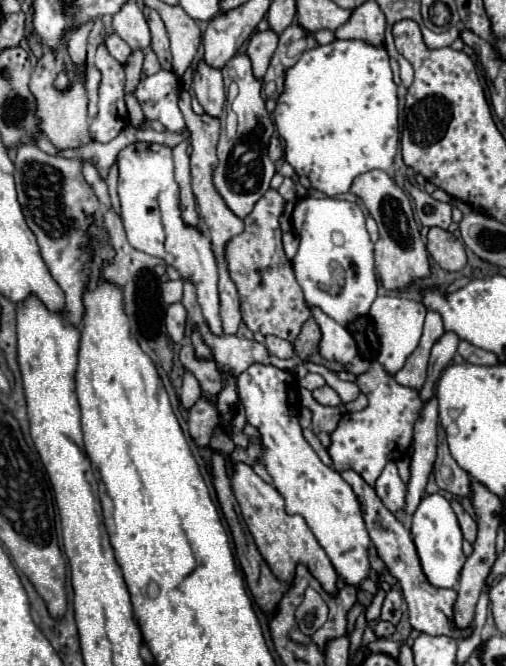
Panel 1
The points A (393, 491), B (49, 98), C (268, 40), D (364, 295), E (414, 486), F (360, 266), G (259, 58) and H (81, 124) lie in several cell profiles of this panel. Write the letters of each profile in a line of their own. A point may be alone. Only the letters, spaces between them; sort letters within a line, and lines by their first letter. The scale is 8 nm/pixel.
A
B H
C G
D F
E

